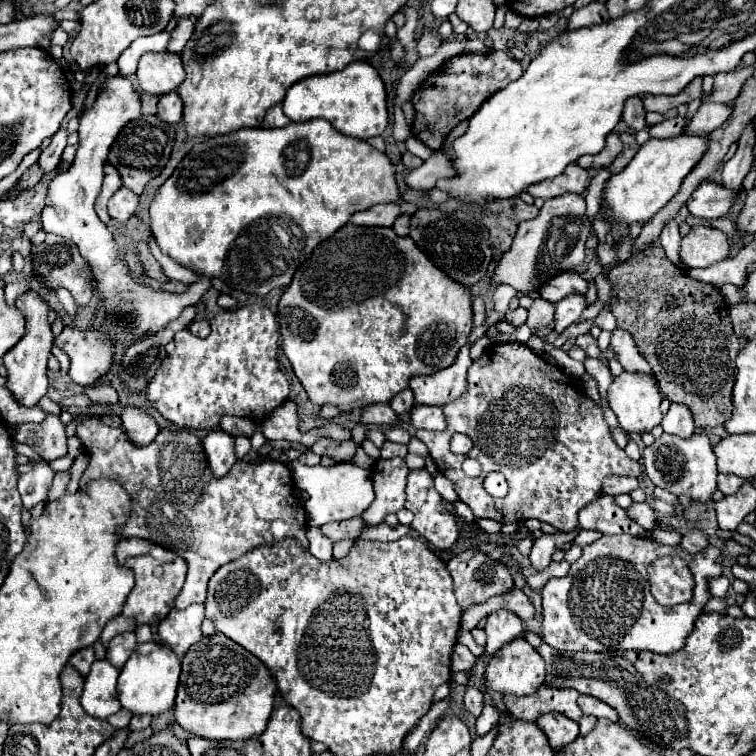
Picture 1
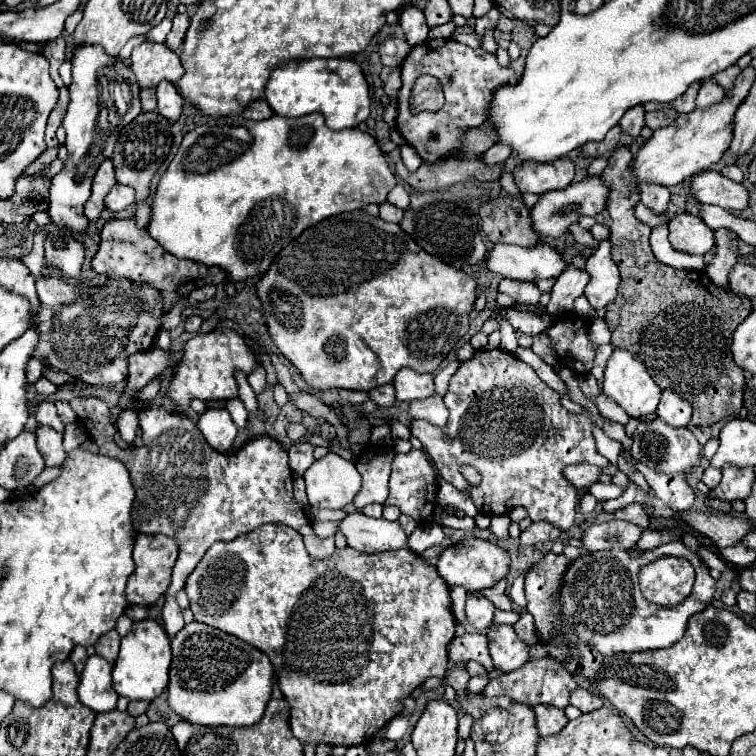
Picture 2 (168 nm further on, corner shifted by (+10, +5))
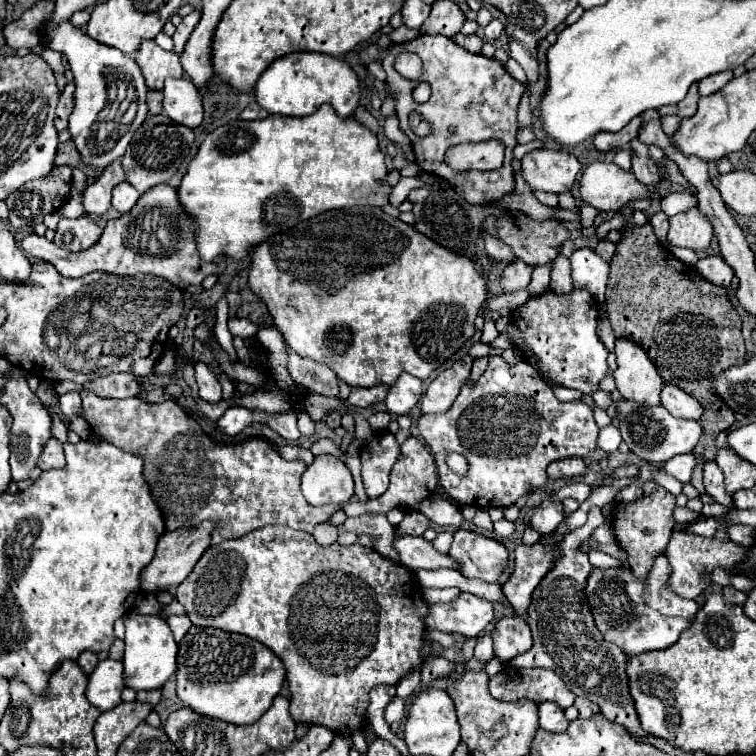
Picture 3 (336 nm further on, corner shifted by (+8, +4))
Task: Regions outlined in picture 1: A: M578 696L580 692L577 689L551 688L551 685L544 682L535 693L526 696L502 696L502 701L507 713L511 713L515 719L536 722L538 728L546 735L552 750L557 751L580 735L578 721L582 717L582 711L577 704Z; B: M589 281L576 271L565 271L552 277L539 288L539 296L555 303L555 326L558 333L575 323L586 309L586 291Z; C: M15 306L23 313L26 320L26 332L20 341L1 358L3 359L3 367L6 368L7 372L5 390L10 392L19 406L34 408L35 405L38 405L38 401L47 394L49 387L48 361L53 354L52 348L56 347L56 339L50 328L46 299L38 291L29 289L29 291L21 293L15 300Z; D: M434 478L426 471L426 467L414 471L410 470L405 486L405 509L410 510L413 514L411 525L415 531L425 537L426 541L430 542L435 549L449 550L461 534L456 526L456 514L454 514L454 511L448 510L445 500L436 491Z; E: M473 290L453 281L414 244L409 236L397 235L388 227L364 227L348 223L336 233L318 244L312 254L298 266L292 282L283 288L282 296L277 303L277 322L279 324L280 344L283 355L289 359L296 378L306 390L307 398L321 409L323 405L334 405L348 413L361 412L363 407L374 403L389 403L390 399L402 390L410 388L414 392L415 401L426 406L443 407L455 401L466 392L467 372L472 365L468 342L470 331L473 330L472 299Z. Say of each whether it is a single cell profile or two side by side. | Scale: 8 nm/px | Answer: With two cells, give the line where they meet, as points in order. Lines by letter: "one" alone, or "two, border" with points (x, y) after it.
A: two, border (536, 721), (544, 712), (554, 711), (565, 714), (577, 722)
B: two, border (584, 294), (577, 291), (572, 292), (555, 304)
C: one
D: one
E: two, border (468, 343), (457, 353), (451, 365), (431, 374), (415, 374), (408, 382), (409, 387)

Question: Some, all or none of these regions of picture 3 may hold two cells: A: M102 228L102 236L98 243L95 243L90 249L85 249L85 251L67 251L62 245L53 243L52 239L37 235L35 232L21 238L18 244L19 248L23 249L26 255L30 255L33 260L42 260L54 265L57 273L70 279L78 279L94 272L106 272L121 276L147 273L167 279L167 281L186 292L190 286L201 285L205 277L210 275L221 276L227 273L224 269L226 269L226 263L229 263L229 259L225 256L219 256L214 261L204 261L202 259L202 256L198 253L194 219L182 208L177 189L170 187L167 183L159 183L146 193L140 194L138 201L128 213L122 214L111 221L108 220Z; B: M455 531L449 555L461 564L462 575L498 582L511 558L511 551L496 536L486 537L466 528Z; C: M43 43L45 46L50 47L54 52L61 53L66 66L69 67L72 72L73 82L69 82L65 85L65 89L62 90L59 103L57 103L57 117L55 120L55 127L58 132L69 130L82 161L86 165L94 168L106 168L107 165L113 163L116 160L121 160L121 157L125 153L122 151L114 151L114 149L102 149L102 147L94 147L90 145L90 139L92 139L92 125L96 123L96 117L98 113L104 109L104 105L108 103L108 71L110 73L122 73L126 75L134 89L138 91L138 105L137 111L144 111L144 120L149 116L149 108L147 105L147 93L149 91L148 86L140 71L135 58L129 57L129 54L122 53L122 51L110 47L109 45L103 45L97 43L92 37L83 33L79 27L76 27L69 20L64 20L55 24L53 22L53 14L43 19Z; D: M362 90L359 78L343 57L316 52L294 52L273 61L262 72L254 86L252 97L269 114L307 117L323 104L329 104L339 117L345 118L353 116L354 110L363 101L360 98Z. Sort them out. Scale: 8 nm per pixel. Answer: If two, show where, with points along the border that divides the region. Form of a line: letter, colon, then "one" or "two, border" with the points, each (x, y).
A: one
B: one
C: two, border (73, 81), (75, 87), (74, 103), (68, 118), (67, 128)
D: one

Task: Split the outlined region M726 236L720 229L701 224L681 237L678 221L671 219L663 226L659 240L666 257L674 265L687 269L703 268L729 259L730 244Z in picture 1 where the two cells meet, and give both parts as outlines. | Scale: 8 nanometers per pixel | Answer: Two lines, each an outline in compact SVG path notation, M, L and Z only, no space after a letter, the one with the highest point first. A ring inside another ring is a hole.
M676 219L667 220L667 223L660 232L659 240L666 257L674 265L682 266L679 254L680 240L682 240L682 237L679 233L679 223Z
M695 225L680 240L682 267L703 268L718 264L731 257L727 235L720 229L707 225Z

